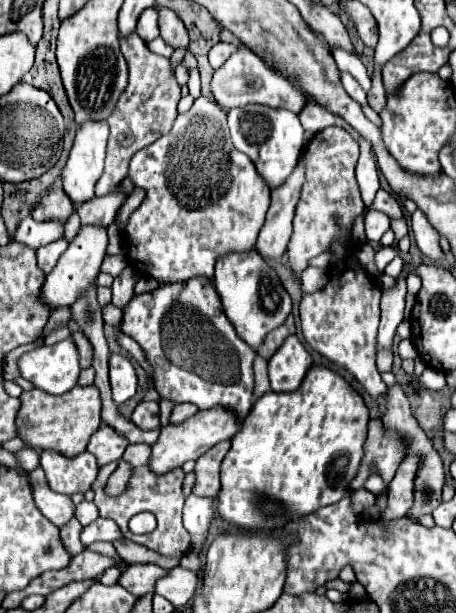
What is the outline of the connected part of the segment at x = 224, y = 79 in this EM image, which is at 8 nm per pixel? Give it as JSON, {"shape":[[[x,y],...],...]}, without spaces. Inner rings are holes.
{"shape":[[[219,25],[219,31],[221,31],[219,35],[221,41],[229,41],[237,45],[237,51],[213,73],[210,86],[217,105],[223,111],[231,111],[235,107],[245,107],[245,105],[265,105],[273,109],[289,109],[293,113],[299,113],[301,105],[305,105],[303,93],[293,89],[283,73],[277,73],[273,67],[269,67],[245,43],[241,43],[237,37],[227,33],[221,25]]]}

